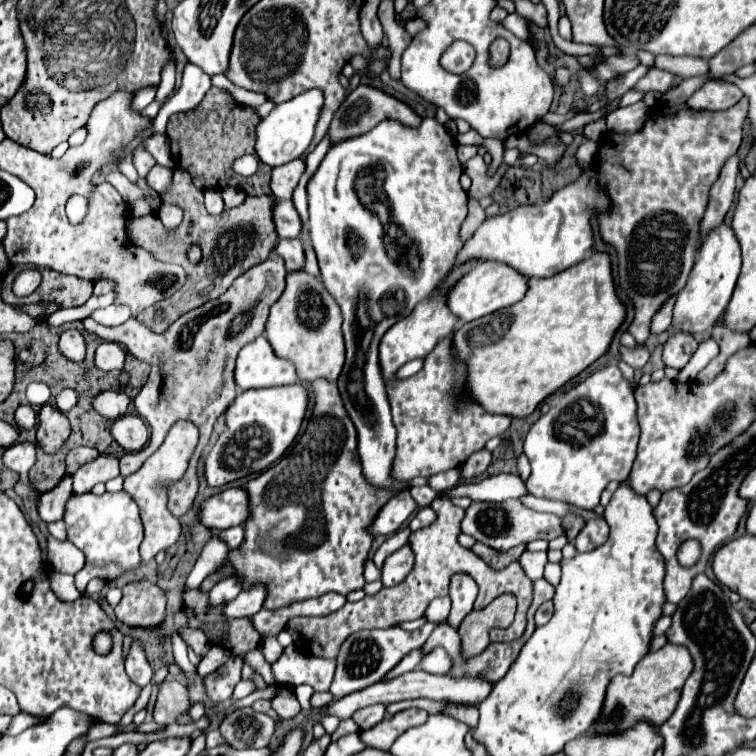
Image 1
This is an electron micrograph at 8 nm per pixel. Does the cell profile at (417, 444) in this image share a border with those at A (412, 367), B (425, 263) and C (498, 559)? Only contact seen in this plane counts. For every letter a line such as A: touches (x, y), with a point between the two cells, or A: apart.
A: touches (410, 375)
B: touches (395, 443)
C: apart

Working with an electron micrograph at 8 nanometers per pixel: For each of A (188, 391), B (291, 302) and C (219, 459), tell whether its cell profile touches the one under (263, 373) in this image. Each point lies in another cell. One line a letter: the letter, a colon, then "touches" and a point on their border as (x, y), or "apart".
A: touches (237, 358)
B: touches (281, 356)
C: touches (268, 387)

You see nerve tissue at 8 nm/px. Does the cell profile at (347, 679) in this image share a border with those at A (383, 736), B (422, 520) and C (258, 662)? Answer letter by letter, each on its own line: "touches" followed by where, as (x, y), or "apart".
A: apart
B: apart
C: apart

